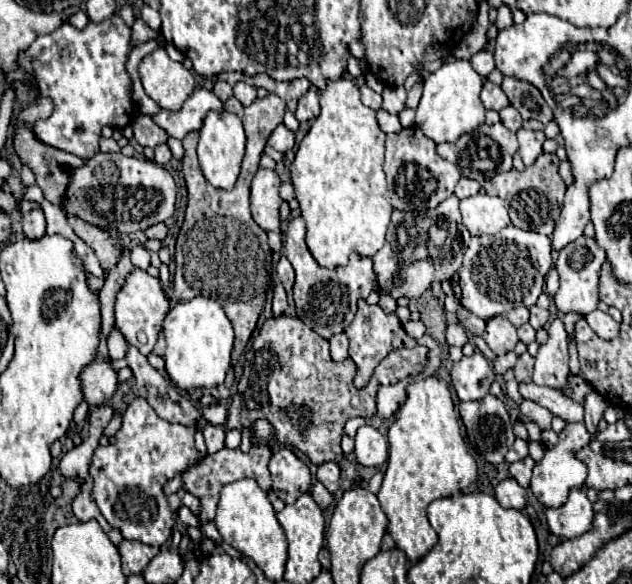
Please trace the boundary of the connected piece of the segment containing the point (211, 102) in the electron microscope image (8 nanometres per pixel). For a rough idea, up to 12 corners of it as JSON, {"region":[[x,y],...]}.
{"region":[[195,89],[179,113],[159,111],[153,121],[169,137],[183,139],[201,129],[209,111],[223,103],[207,89]]}

